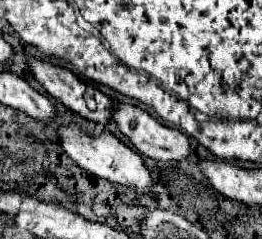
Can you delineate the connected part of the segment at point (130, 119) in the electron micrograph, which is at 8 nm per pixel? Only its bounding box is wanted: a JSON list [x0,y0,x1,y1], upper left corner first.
[113,102,189,160]

